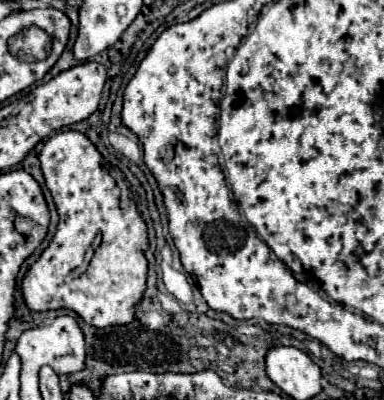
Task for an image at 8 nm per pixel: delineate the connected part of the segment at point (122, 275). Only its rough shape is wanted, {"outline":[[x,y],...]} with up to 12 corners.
{"outline":[[79,131],[39,153],[59,211],[33,311],[127,325],[147,225]]}

